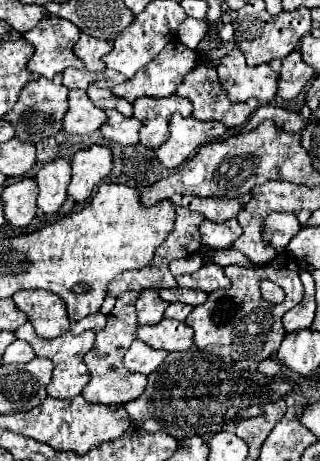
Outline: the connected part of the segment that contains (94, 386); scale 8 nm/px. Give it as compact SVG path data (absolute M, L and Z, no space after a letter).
M122 294L122 298L116 300L116 306L114 306L112 314L108 316L106 328L96 334L96 344L84 358L84 362L86 362L88 370L90 370L90 384L82 390L82 396L88 402L96 402L96 404L126 404L130 400L140 398L144 388L146 388L148 376L130 372L124 366L124 362L122 362L126 350L136 340L136 328L138 328L136 310L134 310L136 298L138 298L138 294Z

